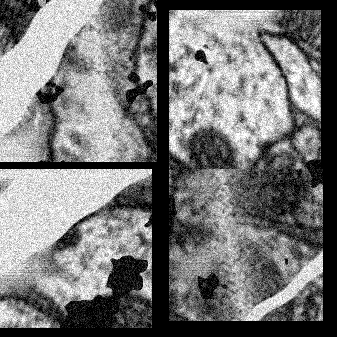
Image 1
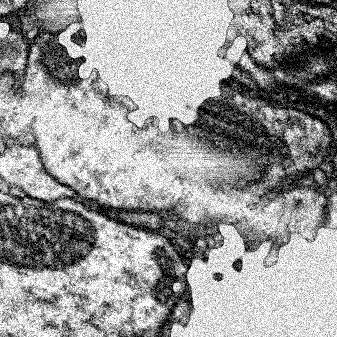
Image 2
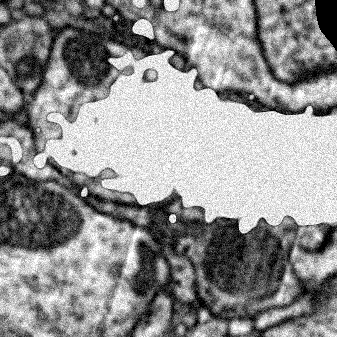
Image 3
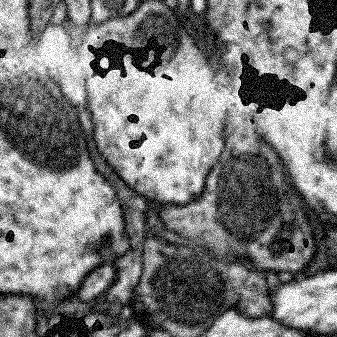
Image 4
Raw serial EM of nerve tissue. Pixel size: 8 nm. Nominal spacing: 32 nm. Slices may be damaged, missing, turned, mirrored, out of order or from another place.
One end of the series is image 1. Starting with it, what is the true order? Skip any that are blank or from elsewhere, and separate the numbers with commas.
1, 2, 3, 4

